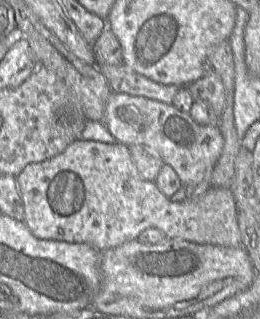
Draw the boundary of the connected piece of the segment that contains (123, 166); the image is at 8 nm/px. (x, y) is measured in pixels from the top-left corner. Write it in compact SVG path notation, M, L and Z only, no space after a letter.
M76 139L60 154L26 165L16 180L24 205L23 222L31 233L40 239L86 243L103 252L137 240L138 236L149 228L157 228L164 232L168 239L222 247L242 246L236 201L231 189L211 187L197 199L172 202L161 193L155 182L142 178L128 146L120 142L109 144Z

